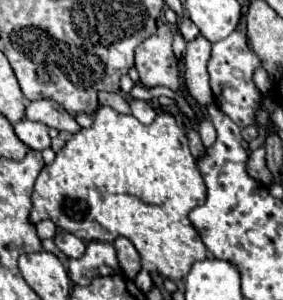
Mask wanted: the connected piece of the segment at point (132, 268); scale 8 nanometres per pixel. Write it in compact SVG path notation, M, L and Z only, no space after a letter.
M118 237L114 241L114 247L118 251L118 261L120 261L120 267L122 267L122 273L128 277L128 279L134 279L140 271L140 255L136 251L136 247L126 239L126 237Z

